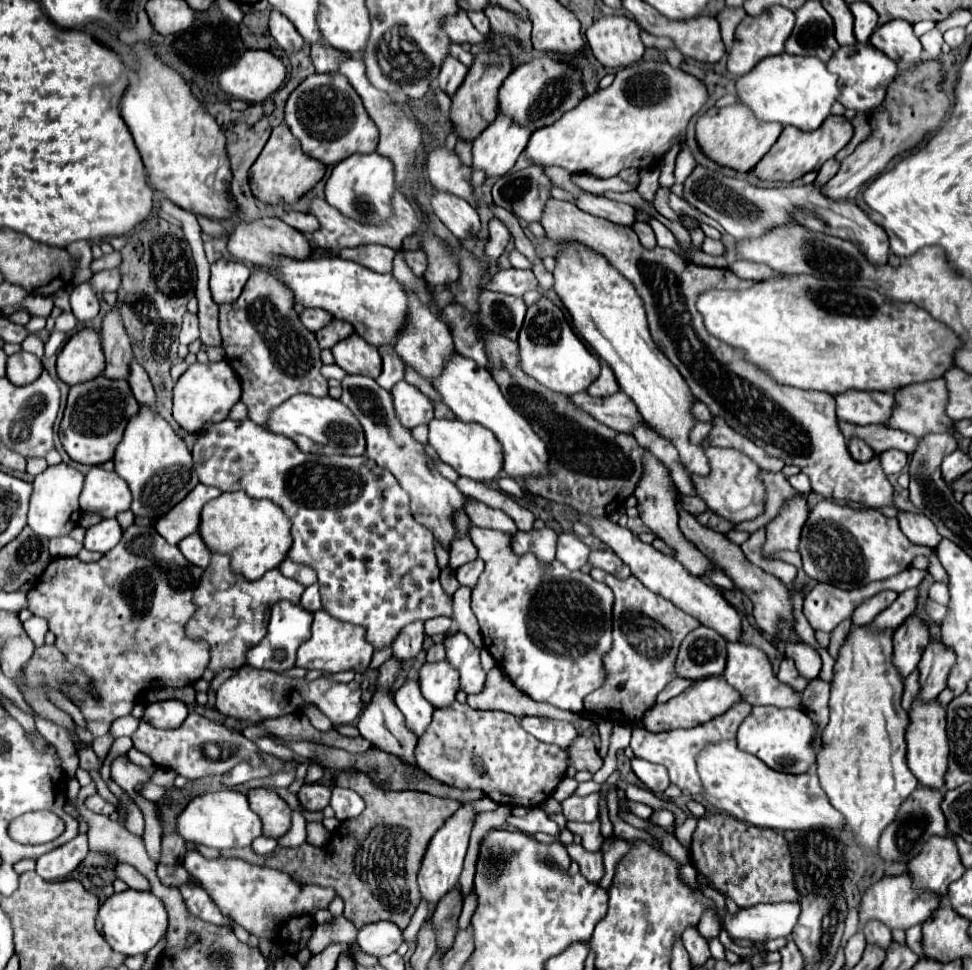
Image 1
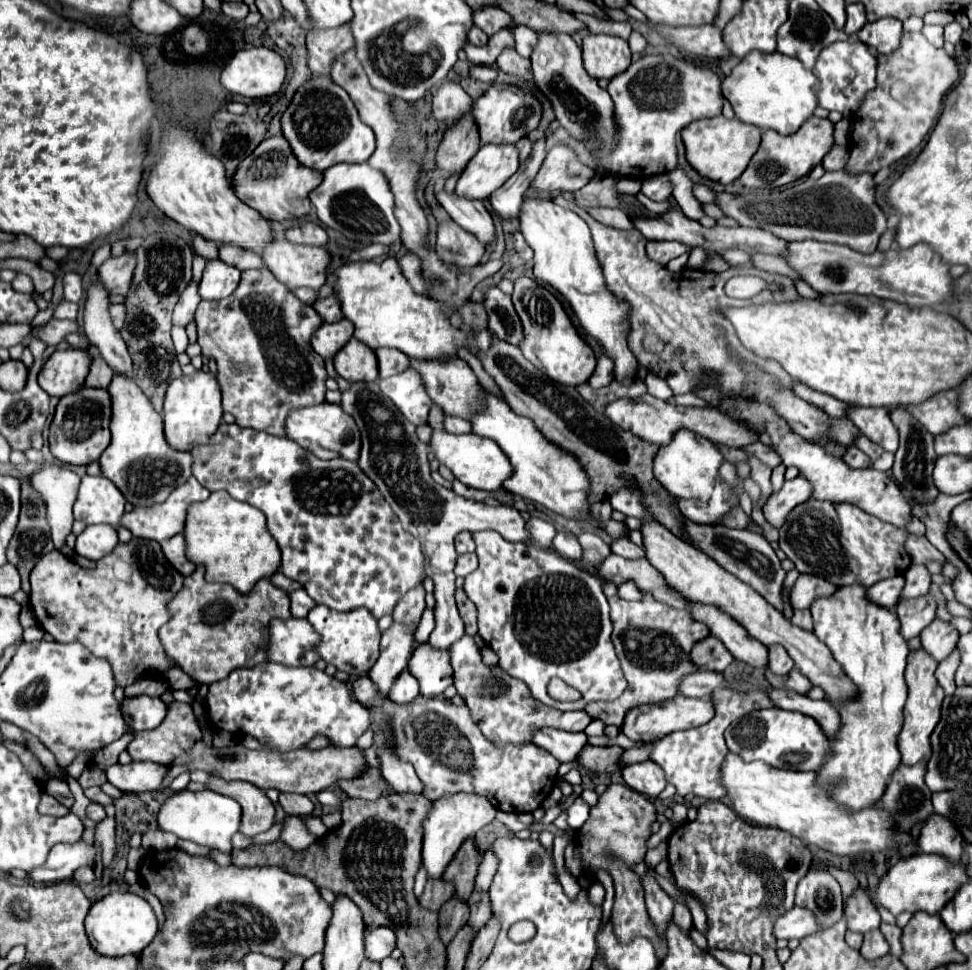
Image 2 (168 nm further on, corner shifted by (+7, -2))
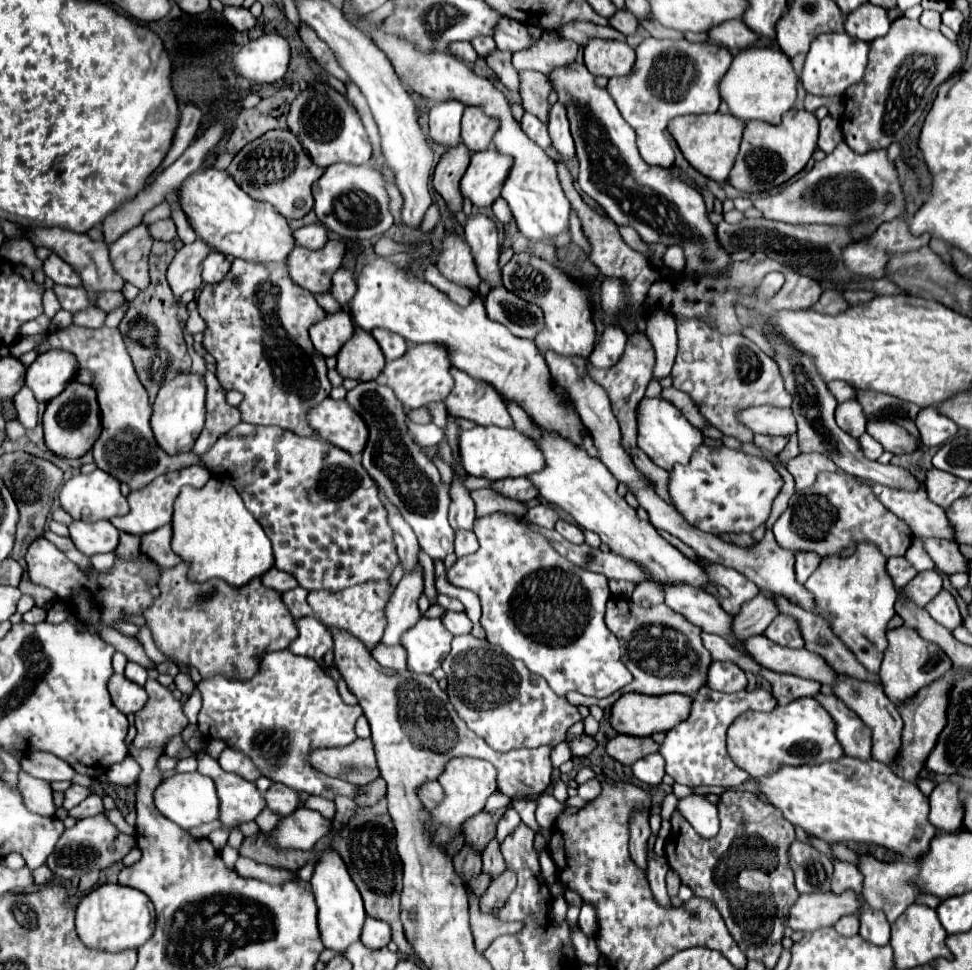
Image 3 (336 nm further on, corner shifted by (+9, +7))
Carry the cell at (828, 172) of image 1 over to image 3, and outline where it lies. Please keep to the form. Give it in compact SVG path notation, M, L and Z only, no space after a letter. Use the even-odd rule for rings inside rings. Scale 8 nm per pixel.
M831 116L823 118L821 120L821 126L819 126L819 148L825 152L825 154L831 154L833 148L843 142L843 132L839 128L839 122L833 120Z

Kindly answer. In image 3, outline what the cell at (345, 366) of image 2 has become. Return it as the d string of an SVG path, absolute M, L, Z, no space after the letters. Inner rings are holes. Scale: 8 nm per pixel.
M359 328L345 342L345 346L337 354L337 372L343 378L355 380L375 380L385 366L385 358L381 356L381 348L369 332L361 332Z

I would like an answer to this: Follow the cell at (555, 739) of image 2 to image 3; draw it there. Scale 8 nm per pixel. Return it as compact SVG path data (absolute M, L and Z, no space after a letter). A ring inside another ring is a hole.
M567 734L567 736L565 736L565 742L569 744L571 754L573 754L573 756L579 756L579 758L591 754L591 750L595 748L595 738L591 738L591 736L587 736L587 734L579 734L579 736Z

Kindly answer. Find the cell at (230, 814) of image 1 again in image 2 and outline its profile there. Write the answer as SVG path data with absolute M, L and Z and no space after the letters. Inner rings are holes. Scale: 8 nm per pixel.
M179 791L165 799L157 813L159 827L163 831L175 833L179 839L189 839L199 845L209 845L215 847L223 853L231 853L231 837L233 833L239 831L239 821L241 821L241 807L235 803L231 797L219 795L215 791Z

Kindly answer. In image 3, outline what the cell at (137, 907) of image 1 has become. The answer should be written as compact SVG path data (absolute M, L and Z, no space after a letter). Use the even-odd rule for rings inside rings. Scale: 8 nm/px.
M103 884L87 896L83 896L83 900L77 906L75 926L85 946L105 952L121 952L145 944L145 940L149 940L149 936L153 934L155 918L151 900L141 890L121 884Z

